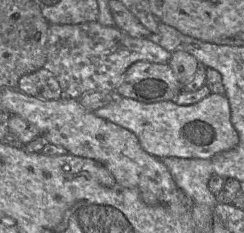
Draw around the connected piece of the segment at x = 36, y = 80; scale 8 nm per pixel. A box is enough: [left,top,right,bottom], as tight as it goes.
[17,67,65,100]

